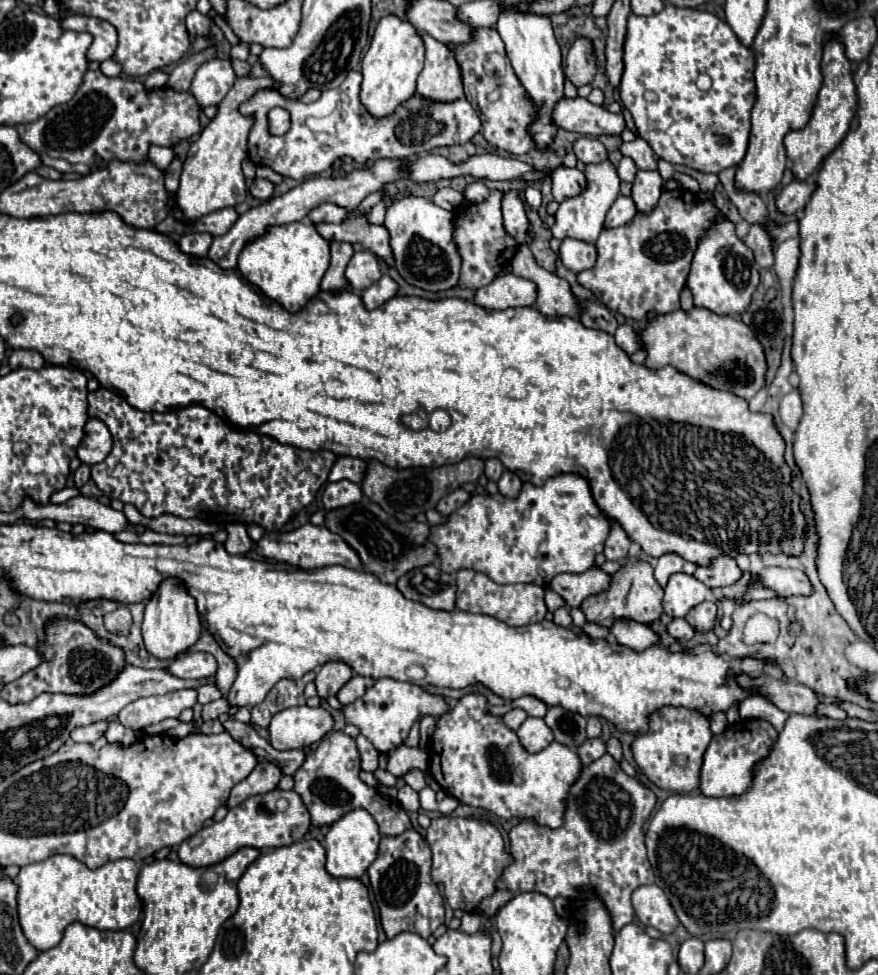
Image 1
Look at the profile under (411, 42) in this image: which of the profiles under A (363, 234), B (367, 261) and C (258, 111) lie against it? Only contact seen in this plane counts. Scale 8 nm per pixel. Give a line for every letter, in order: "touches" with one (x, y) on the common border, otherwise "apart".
A: apart
B: apart
C: touches (367, 108)

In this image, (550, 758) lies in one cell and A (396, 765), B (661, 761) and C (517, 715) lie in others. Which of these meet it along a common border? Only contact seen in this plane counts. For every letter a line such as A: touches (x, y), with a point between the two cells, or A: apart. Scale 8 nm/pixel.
A: touches (429, 762)
B: apart
C: touches (507, 726)

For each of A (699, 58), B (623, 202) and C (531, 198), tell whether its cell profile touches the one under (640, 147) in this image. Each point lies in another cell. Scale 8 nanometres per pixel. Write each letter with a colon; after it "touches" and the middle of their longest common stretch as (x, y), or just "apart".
A: touches (649, 145)
B: apart
C: apart

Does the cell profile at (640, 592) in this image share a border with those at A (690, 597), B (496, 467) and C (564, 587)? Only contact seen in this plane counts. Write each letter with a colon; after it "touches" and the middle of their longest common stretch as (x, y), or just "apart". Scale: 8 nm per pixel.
A: touches (661, 601)
B: apart
C: touches (597, 593)

